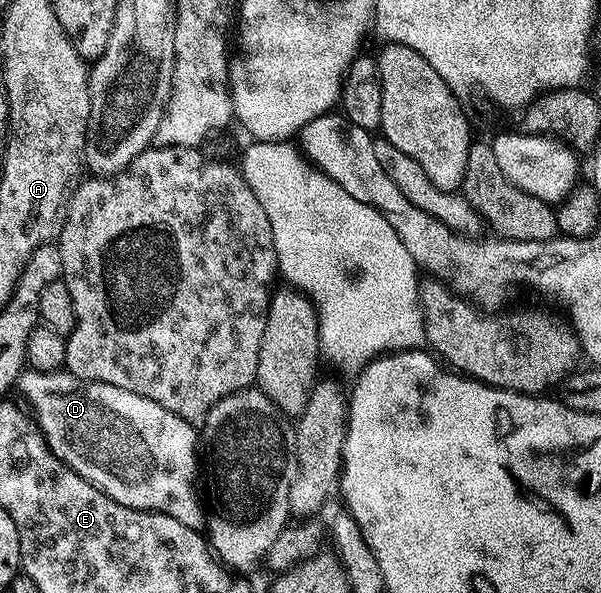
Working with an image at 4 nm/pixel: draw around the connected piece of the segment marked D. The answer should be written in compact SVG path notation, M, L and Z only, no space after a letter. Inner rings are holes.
M25 371L19 378L20 387L22 395L29 400L28 408L41 428L49 450L95 488L127 507L165 513L180 525L195 530L206 524L206 514L201 514L198 486L197 489L193 486L199 481L199 433L194 426L143 395L123 391L102 381L79 381L68 371Z

